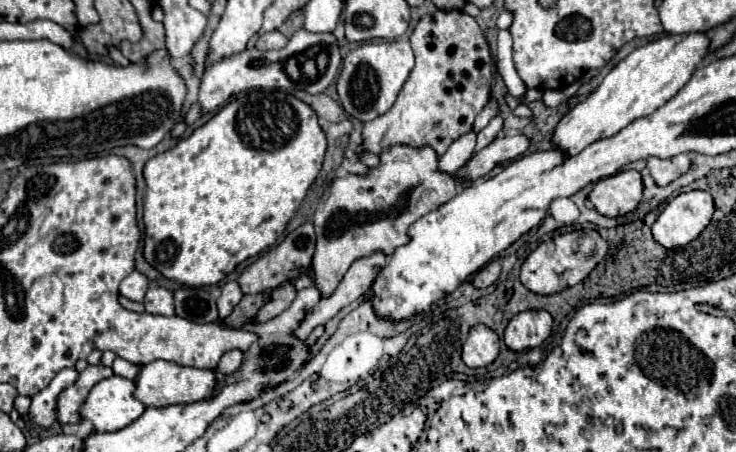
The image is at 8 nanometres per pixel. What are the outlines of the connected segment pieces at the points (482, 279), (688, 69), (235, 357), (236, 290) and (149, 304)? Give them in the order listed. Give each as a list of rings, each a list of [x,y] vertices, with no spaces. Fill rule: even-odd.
[[[492,259],[488,265],[484,265],[474,277],[472,277],[472,283],[474,283],[474,287],[478,287],[478,289],[484,289],[484,287],[488,287],[488,285],[492,285],[496,279],[498,279],[498,275],[500,275],[500,261],[498,259]]]
[[[704,31],[682,33],[682,35],[662,35],[644,47],[634,49],[626,59],[622,59],[598,85],[598,89],[568,115],[562,117],[554,131],[554,147],[562,149],[568,157],[580,153],[590,143],[612,137],[630,125],[634,119],[646,117],[670,101],[692,77],[694,69],[706,57],[710,39]]]
[[[232,349],[232,351],[226,351],[218,363],[218,369],[216,369],[216,377],[218,381],[222,381],[228,373],[236,371],[238,367],[242,365],[242,351],[240,349]]]
[[[226,281],[222,285],[222,295],[218,299],[218,313],[220,319],[224,319],[226,315],[230,315],[230,311],[234,309],[234,305],[238,305],[238,301],[242,299],[242,289],[238,285],[238,281]]]
[[[152,287],[144,297],[144,307],[152,315],[174,315],[172,293],[164,287]]]

